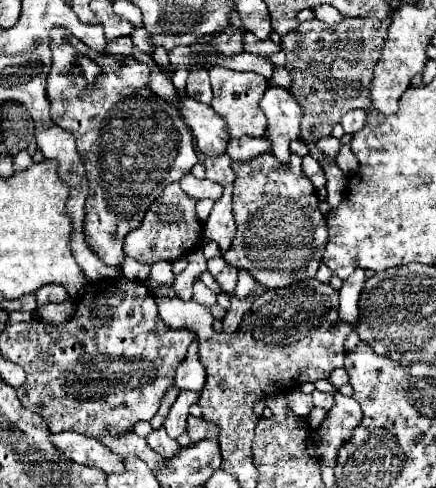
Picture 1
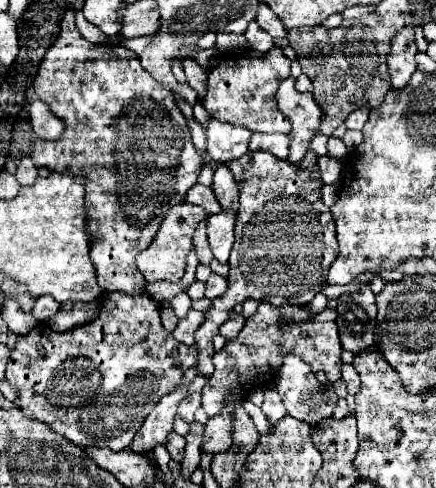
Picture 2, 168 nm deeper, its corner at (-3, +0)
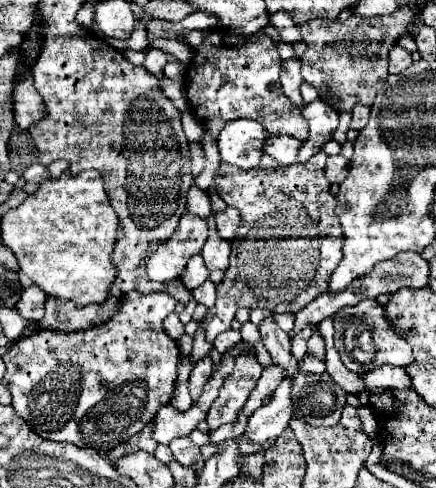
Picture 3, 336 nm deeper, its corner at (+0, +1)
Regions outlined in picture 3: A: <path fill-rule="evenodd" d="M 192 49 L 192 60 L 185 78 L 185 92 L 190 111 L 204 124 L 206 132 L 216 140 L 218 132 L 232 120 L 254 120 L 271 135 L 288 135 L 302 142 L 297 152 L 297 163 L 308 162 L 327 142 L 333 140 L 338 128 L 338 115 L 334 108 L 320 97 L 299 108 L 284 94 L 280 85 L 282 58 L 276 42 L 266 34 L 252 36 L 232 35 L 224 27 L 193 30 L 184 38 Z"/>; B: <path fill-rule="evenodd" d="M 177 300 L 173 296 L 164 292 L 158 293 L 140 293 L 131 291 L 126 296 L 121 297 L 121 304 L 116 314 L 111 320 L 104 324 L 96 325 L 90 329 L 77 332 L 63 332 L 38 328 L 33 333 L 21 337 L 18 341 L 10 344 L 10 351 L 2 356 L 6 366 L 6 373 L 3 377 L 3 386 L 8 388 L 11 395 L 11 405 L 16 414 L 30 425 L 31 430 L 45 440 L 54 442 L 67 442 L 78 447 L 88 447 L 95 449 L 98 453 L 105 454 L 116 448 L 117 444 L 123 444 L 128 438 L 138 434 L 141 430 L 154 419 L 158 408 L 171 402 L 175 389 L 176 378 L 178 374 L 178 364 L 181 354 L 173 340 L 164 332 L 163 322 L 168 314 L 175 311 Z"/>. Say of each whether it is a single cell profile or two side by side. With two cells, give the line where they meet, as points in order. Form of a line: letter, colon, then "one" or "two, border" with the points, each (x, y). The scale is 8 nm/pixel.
A: two, border (301, 109), (300, 115), (308, 126), (308, 135), (302, 143)
B: one

